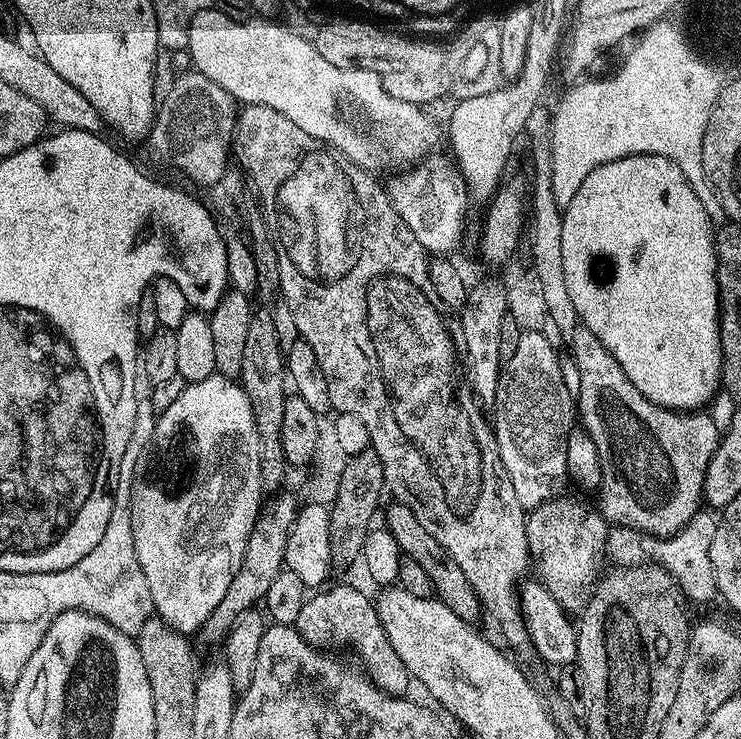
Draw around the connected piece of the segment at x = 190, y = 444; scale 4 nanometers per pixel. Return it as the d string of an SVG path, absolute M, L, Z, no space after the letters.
M215 374L196 383L187 383L182 394L178 395L168 409L159 413L158 419L160 421L156 424L156 452L160 456L173 456L176 460L164 460L161 464L154 465L148 481L137 486L136 493L132 496L132 508L130 507L133 542L142 570L146 574L146 582L151 588L155 615L182 633L196 634L204 627L206 618L210 618L214 614L218 602L222 602L222 598L226 598L226 592L230 590L244 561L244 555L248 549L248 539L252 537L252 531L256 529L256 521L262 515L260 499L264 496L264 488L266 489L266 472L262 467L262 448L260 452L262 439L259 426L256 424L255 407L243 385L231 376Z

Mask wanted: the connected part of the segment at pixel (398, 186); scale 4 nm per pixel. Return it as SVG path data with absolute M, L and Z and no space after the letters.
M444 156L438 157L429 172L424 166L405 171L397 175L392 188L390 186L394 210L398 210L402 222L410 226L410 234L422 242L424 251L429 254L452 254L464 240L470 193L459 167L449 157L448 160Z

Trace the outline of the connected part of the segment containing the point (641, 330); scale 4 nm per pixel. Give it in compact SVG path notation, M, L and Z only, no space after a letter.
M627 156L598 166L586 178L586 182L582 182L578 194L563 209L560 241L564 267L562 283L568 287L568 296L577 314L584 319L581 320L583 327L595 333L614 354L634 386L638 386L638 390L642 390L642 394L655 404L672 408L675 412L694 412L711 405L721 387L724 370L724 351L720 341L720 283L716 277L716 238L706 206L677 164L665 156Z

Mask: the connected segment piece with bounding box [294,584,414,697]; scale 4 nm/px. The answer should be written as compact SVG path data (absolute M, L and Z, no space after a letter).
M340 584L337 588L325 587L317 591L304 603L302 614L294 625L297 632L310 641L315 648L340 650L336 648L353 648L360 655L363 667L378 687L384 688L392 696L407 697L414 685L414 677L398 658L398 650L390 642L386 630L376 613L373 597L367 596L360 588L351 588L348 584Z

